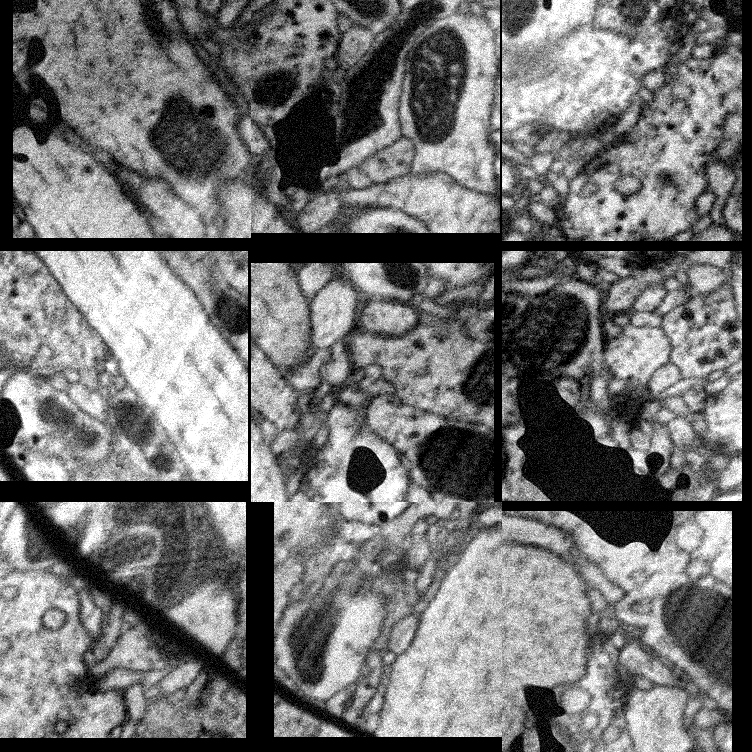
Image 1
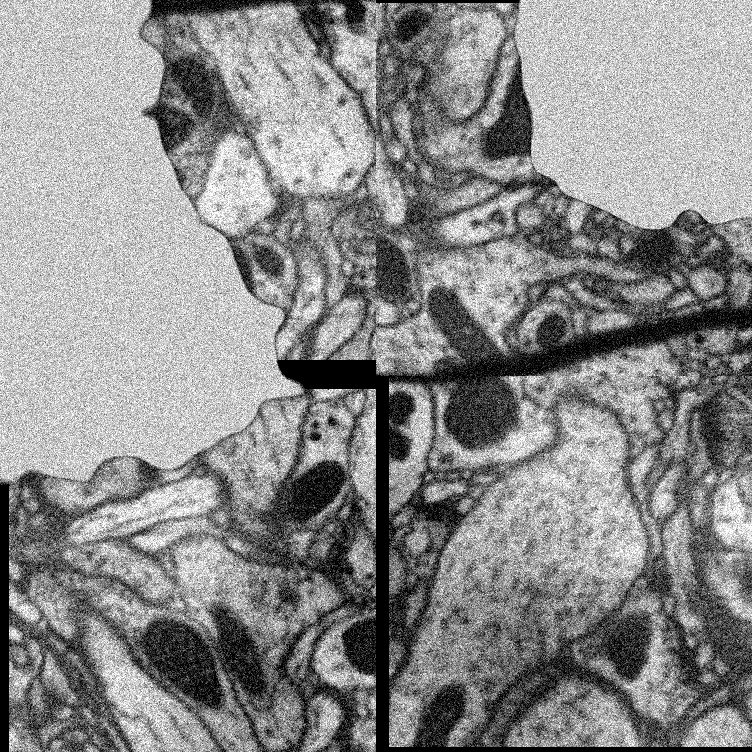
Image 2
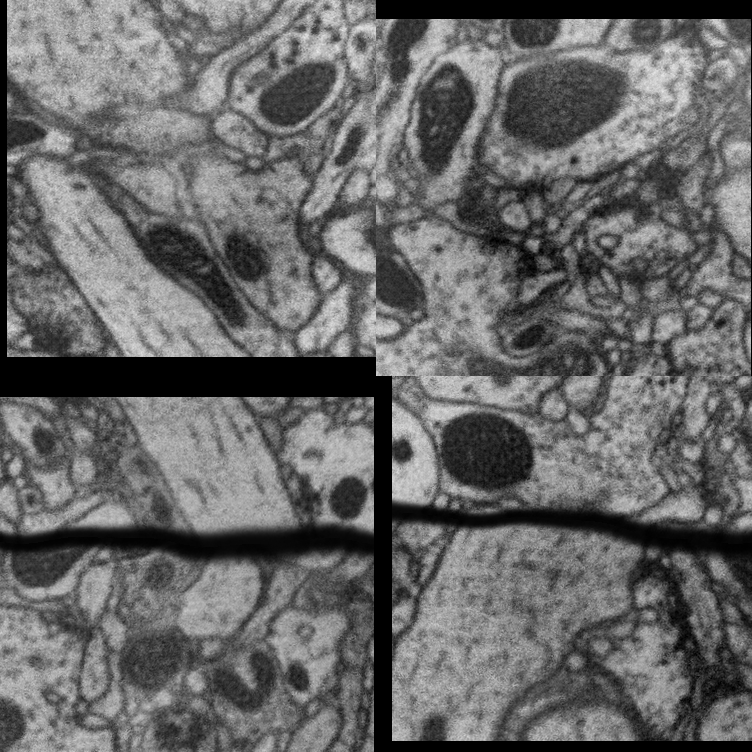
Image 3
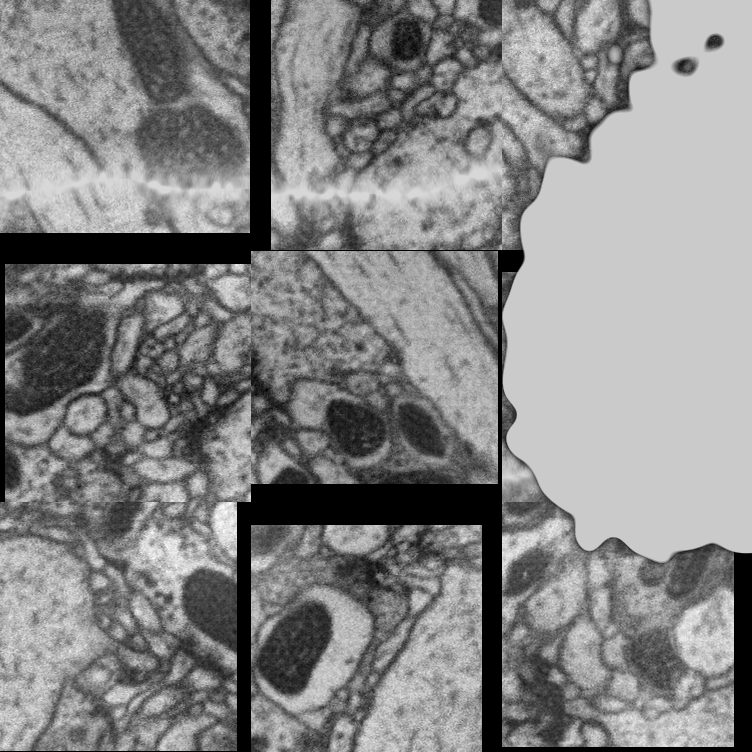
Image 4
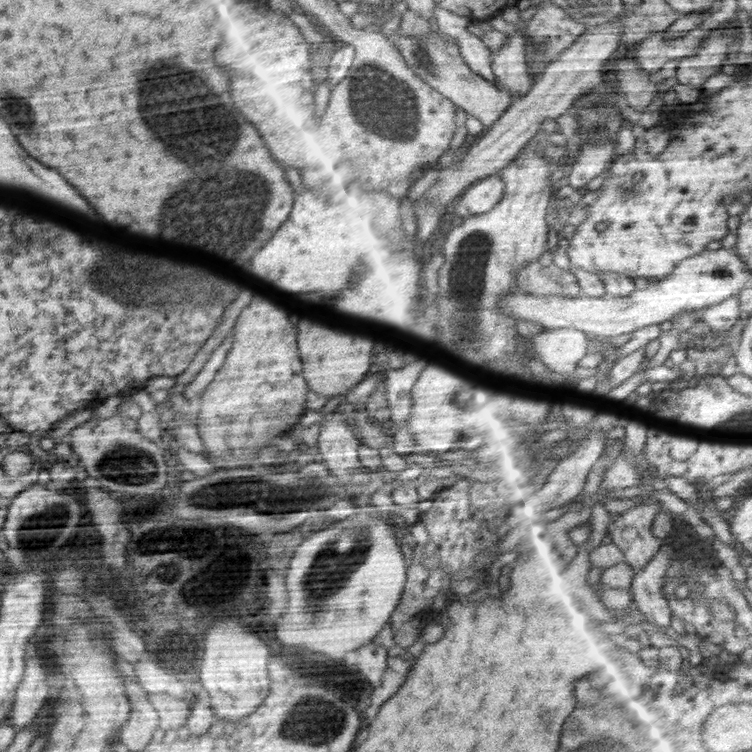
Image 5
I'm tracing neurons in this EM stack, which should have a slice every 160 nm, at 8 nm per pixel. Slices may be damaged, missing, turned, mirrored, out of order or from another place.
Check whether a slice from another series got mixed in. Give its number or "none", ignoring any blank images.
none

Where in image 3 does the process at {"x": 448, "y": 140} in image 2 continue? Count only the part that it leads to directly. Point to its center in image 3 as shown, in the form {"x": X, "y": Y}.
{"x": 583, "y": 111}

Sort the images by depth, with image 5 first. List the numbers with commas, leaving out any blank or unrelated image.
5, 4, 1, 3, 2

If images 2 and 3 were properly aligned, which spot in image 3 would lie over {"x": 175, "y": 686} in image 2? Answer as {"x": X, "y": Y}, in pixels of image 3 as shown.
{"x": 169, "y": 276}

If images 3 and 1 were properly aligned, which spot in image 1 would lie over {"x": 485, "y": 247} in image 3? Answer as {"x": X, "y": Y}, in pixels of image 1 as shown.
{"x": 483, "y": 199}

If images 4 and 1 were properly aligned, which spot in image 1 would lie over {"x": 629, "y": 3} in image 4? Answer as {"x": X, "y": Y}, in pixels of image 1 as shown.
{"x": 377, "y": 272}

